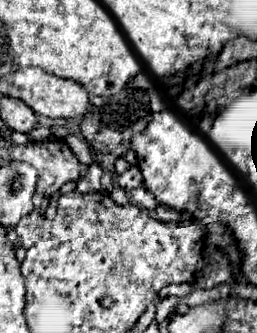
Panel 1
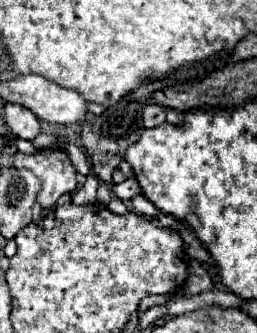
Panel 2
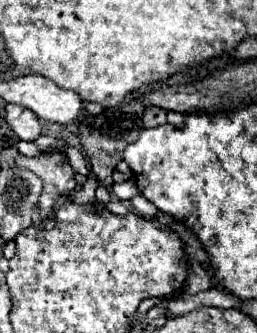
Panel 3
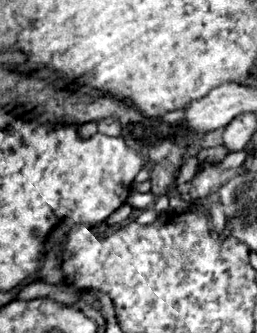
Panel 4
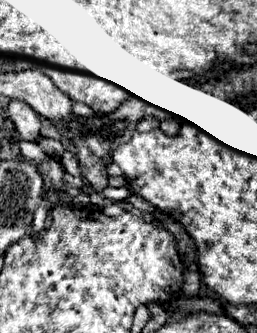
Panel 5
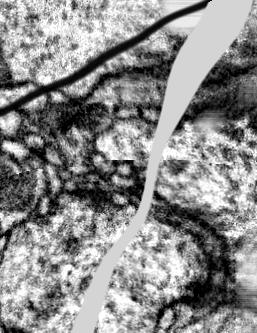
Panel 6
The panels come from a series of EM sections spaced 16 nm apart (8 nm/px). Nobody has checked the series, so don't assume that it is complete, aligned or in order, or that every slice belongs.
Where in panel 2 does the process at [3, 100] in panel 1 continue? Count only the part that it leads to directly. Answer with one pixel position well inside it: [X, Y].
[20, 121]

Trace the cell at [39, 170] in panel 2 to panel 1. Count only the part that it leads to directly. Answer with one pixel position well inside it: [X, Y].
[52, 159]

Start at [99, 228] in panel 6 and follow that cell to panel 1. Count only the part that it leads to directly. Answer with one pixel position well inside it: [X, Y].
[91, 277]

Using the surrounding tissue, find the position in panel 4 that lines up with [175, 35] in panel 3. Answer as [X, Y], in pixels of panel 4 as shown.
[88, 44]

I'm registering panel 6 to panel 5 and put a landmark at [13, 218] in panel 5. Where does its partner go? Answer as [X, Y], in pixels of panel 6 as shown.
[17, 201]

